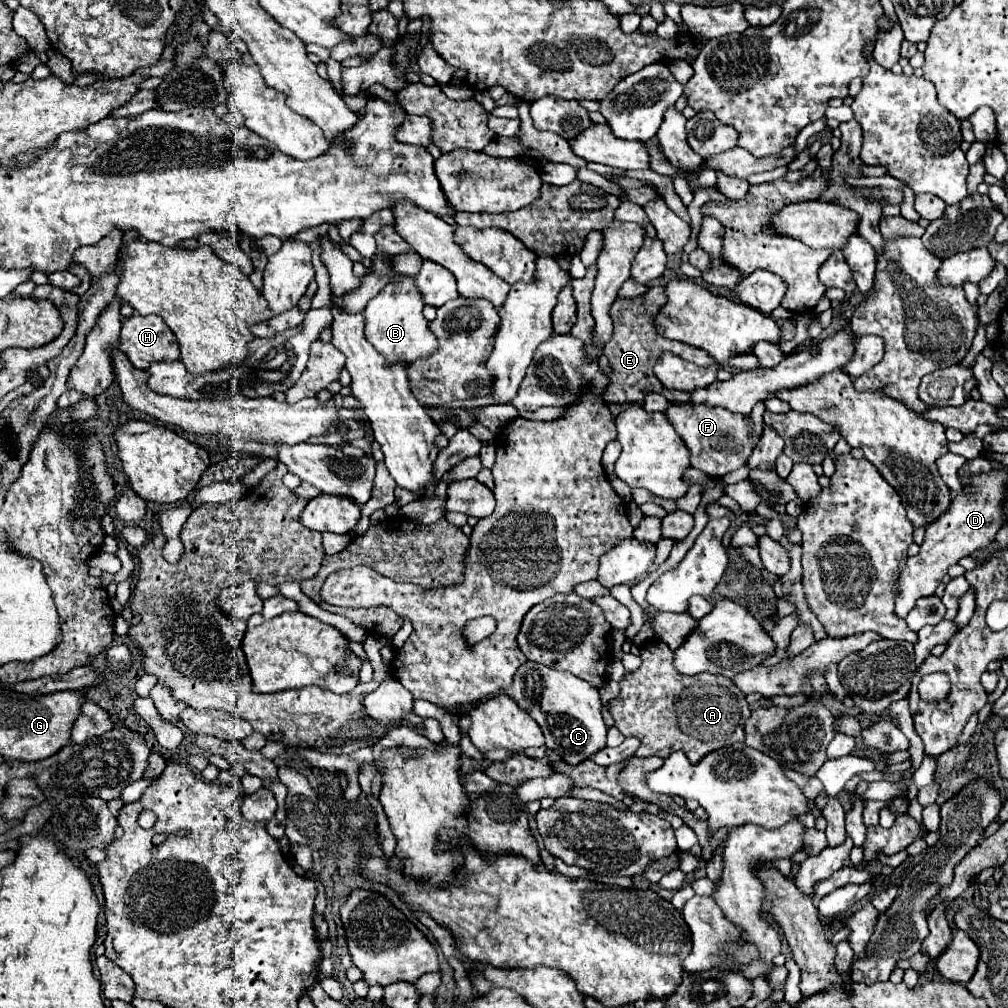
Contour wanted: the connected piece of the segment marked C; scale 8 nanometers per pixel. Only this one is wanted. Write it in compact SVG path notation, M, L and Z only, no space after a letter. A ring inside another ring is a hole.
M527 661L517 669L513 685L499 693L513 697L517 705L539 723L547 739L545 745L559 753L563 761L577 765L605 747L607 725L601 717L601 697L599 691L591 687L587 681L567 671L557 671L541 663Z

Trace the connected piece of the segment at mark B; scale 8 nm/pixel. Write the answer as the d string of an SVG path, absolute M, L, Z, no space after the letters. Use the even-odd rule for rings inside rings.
M379 255L373 259L371 269L379 277L391 277L391 281L371 299L363 311L365 315L365 337L367 341L385 355L387 361L407 361L429 357L437 349L435 335L429 329L429 321L423 317L423 297L415 289L415 277L401 277L391 269L391 255Z

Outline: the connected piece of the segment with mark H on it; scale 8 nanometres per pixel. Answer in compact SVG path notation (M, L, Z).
M133 315L129 319L123 321L121 327L121 345L119 351L123 351L127 355L127 359L133 363L133 367L139 369L147 369L153 361L175 361L181 357L179 345L175 341L175 335L171 333L169 325L165 321L161 321L159 315Z

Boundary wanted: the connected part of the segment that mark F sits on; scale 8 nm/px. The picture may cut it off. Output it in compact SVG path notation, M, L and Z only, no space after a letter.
M673 403L665 411L667 421L675 427L683 443L691 453L691 467L701 469L711 477L723 477L735 469L739 469L751 455L753 443L749 441L749 425L747 415L731 413L723 407L709 407L709 405L687 405L687 403Z

